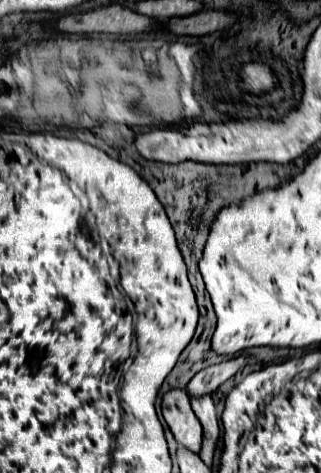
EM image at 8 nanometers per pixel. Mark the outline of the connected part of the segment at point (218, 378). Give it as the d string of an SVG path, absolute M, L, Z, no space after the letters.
M238 357L238 359L228 359L228 361L222 361L218 365L206 367L188 381L186 393L190 397L204 397L204 395L214 393L226 379L236 375L246 363L248 363L246 357Z

